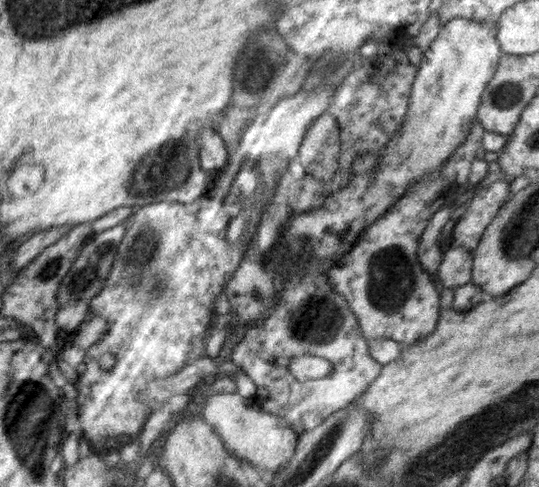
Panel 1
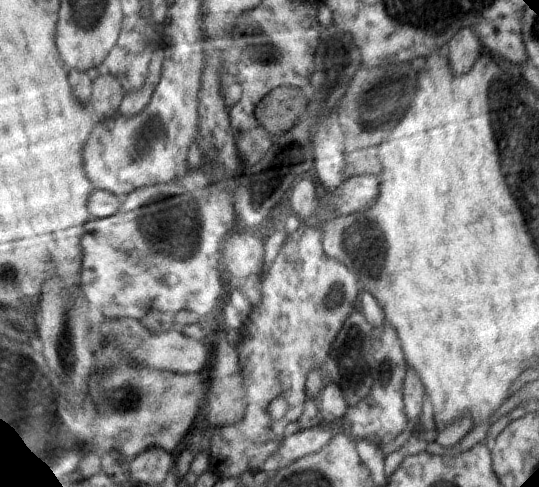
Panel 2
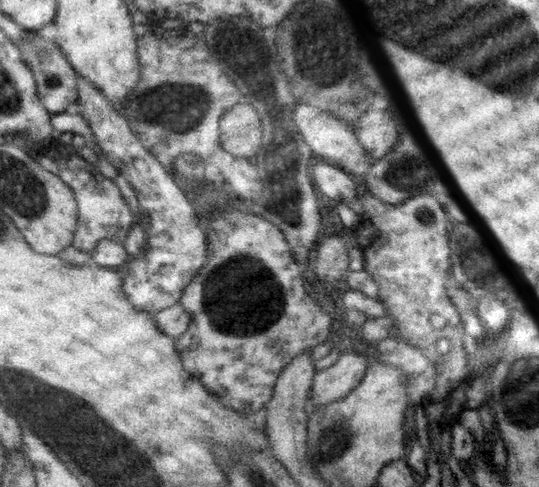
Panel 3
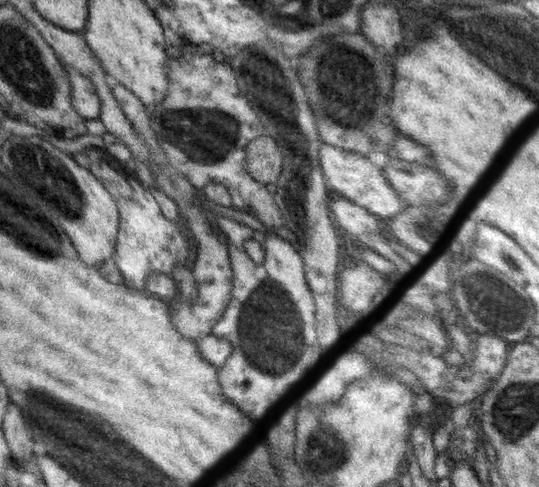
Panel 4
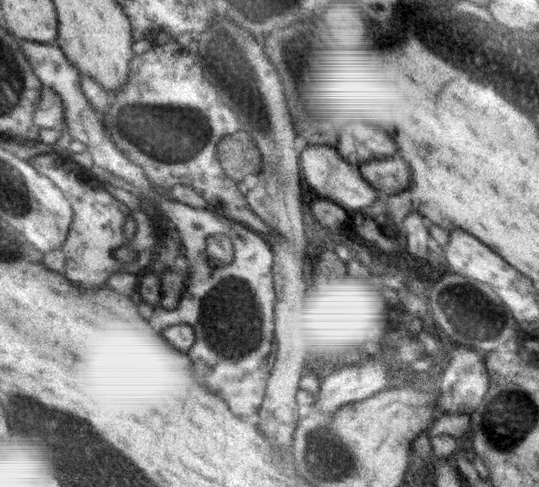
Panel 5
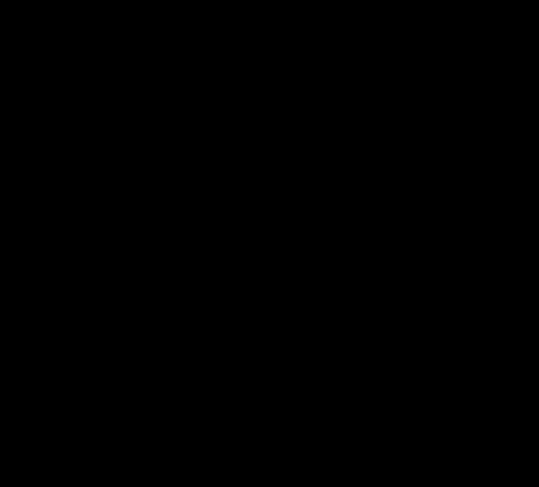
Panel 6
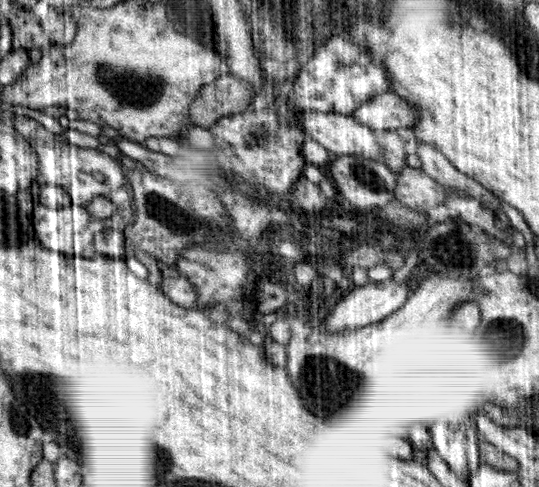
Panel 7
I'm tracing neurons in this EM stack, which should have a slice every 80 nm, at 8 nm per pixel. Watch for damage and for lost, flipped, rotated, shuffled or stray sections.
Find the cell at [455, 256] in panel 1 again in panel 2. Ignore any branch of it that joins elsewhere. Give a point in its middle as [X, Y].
[108, 94]

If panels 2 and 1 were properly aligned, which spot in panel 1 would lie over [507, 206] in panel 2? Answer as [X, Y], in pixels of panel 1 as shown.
[91, 34]

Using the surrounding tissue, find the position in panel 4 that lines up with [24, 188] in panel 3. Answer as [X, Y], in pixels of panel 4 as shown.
[67, 193]

